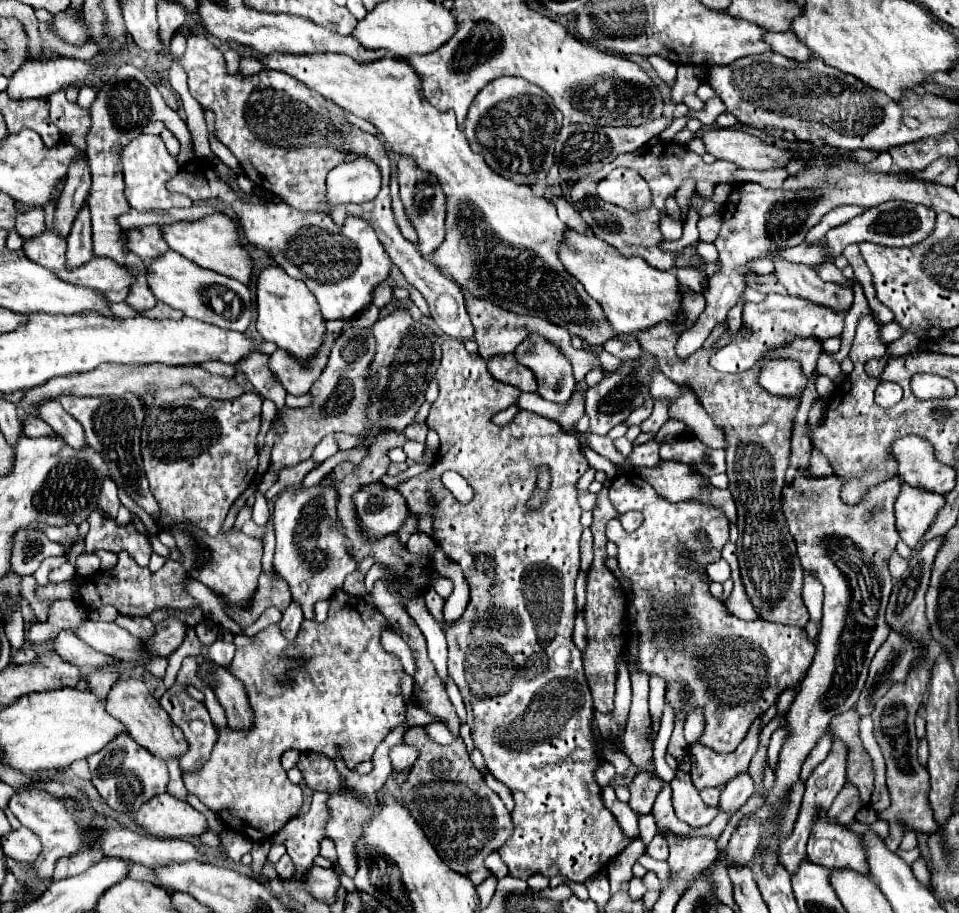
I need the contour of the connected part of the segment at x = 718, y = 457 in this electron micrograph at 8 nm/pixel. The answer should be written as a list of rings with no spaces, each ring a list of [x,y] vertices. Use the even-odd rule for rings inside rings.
[[[693,435],[661,443],[661,457],[667,461],[687,463],[705,479],[715,473],[725,473],[725,449],[709,449],[699,439],[693,439]]]

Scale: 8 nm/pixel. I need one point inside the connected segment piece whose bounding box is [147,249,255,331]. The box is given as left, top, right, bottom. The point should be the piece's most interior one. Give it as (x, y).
(176, 281)

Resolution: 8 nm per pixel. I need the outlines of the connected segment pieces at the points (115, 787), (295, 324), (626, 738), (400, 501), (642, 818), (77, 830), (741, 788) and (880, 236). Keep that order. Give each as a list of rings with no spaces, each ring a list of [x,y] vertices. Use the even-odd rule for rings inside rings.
[[[119,733],[107,747],[103,747],[99,753],[93,753],[87,757],[91,781],[99,795],[107,801],[107,805],[119,813],[131,813],[137,811],[143,801],[149,801],[155,795],[165,793],[169,775],[167,765],[163,759],[155,757],[149,749],[137,745],[129,733]]]
[[[279,265],[263,267],[257,277],[257,331],[265,341],[275,341],[297,359],[311,357],[323,341],[325,319],[321,317],[315,295],[303,281],[289,277]]]
[[[631,673],[633,685],[633,703],[629,711],[627,729],[621,737],[625,755],[633,761],[635,767],[649,767],[653,761],[653,737],[651,737],[651,717],[647,707],[649,679],[643,673]]]
[[[381,481],[363,485],[353,495],[353,501],[361,517],[361,529],[365,529],[371,541],[397,533],[413,515],[405,497],[397,489],[385,487]]]
[[[651,813],[639,815],[639,831],[641,831],[641,839],[645,841],[645,845],[649,845],[649,841],[657,833],[657,823],[655,823],[655,817]]]
[[[39,789],[19,791],[17,795],[11,797],[9,809],[13,811],[13,815],[15,815],[25,827],[29,827],[29,829],[35,831],[37,835],[41,835],[43,849],[41,849],[39,857],[33,861],[33,871],[37,873],[37,877],[41,877],[41,881],[47,881],[47,879],[53,877],[53,865],[55,865],[55,861],[57,861],[59,857],[75,853],[75,851],[81,849],[81,845],[85,845],[87,839],[89,839],[89,837],[85,835],[85,829],[81,829],[81,827],[73,821],[73,817],[69,817],[65,805],[63,805],[59,799],[47,795],[47,793],[39,791]]]
[[[749,769],[737,773],[733,779],[729,779],[723,789],[721,789],[721,801],[719,807],[727,813],[733,813],[735,809],[739,809],[751,795],[753,795],[753,779],[749,775]]]
[[[887,201],[881,205],[875,205],[873,209],[863,211],[861,215],[853,217],[845,225],[839,225],[837,229],[831,229],[825,235],[825,243],[829,245],[829,251],[833,257],[841,255],[841,251],[851,243],[877,243],[885,247],[903,247],[903,245],[915,245],[923,241],[935,225],[935,211],[927,209],[925,205],[913,205],[907,201]]]

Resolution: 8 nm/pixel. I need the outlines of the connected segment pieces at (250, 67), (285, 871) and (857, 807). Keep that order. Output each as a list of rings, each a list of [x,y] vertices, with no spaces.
[[[243,57],[241,59],[241,73],[243,75],[253,75],[253,73],[259,73],[263,67],[259,65],[259,61],[257,59],[253,59],[253,57]]]
[[[287,853],[279,859],[279,863],[275,865],[275,869],[277,869],[277,873],[279,873],[281,877],[291,877],[291,875],[293,875],[293,861],[289,859]]]
[[[845,783],[845,787],[835,797],[833,805],[829,807],[829,813],[837,817],[837,821],[847,821],[847,825],[855,819],[855,815],[861,811],[863,803],[859,797],[859,789],[853,783]]]

